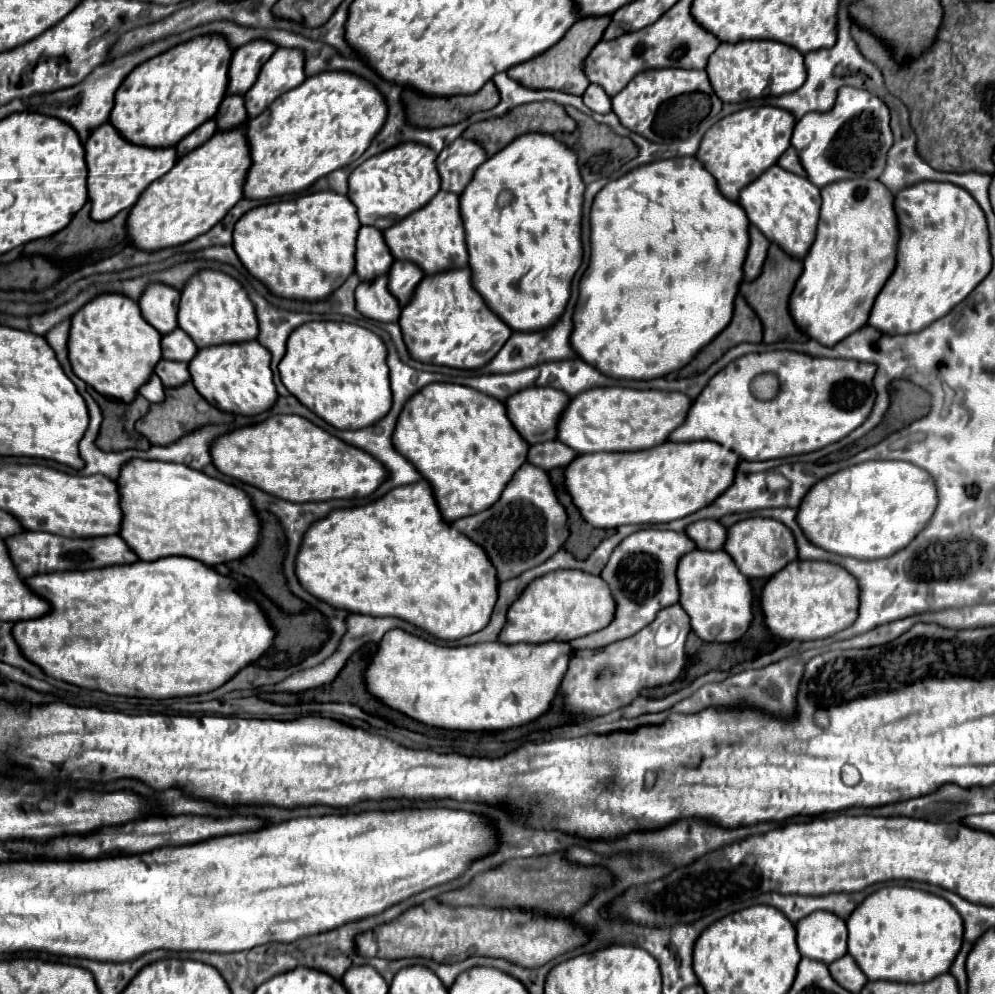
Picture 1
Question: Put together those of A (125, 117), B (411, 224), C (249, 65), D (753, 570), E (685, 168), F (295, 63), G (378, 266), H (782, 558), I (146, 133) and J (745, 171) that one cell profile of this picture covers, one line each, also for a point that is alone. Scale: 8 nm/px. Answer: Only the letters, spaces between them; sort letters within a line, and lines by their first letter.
A I
B
C
D H
E
F
G
J

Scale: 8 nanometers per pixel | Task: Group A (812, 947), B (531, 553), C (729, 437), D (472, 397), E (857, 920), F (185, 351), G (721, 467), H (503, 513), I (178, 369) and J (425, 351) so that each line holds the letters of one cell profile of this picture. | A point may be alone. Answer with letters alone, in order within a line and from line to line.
A
B H
C
D
E
F
G
I
J

